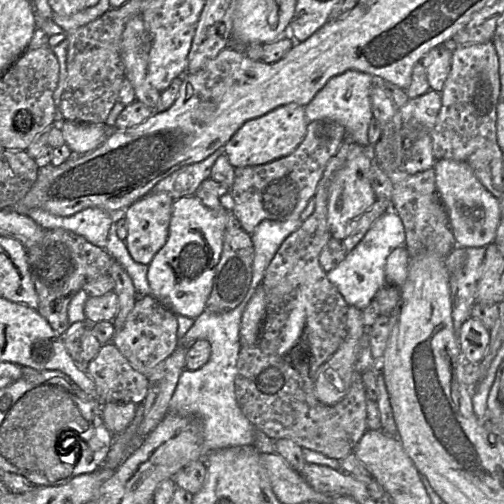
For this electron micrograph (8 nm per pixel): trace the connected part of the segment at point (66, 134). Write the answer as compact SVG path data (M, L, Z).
M63 120L56 125L60 127L65 144L74 155L84 155L95 150L108 137L107 131L113 130L105 123L83 124Z

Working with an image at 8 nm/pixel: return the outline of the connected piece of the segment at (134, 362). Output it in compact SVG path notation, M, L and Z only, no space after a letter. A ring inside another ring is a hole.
M151 295L138 296L123 327L115 332L111 343L135 370L147 377L178 346L175 314Z

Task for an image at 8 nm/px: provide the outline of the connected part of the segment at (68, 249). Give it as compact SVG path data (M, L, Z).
M61 228L44 230L41 241L26 249L27 261L38 296L37 311L62 335L70 325L67 310L73 296L86 283L109 275L113 259L105 249L91 244L83 236Z

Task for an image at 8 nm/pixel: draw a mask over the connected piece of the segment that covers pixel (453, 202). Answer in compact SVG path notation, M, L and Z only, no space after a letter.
M453 159L436 160L435 185L446 211L456 244L464 247L486 247L494 242L501 221L499 200L495 198L475 176L465 162Z

